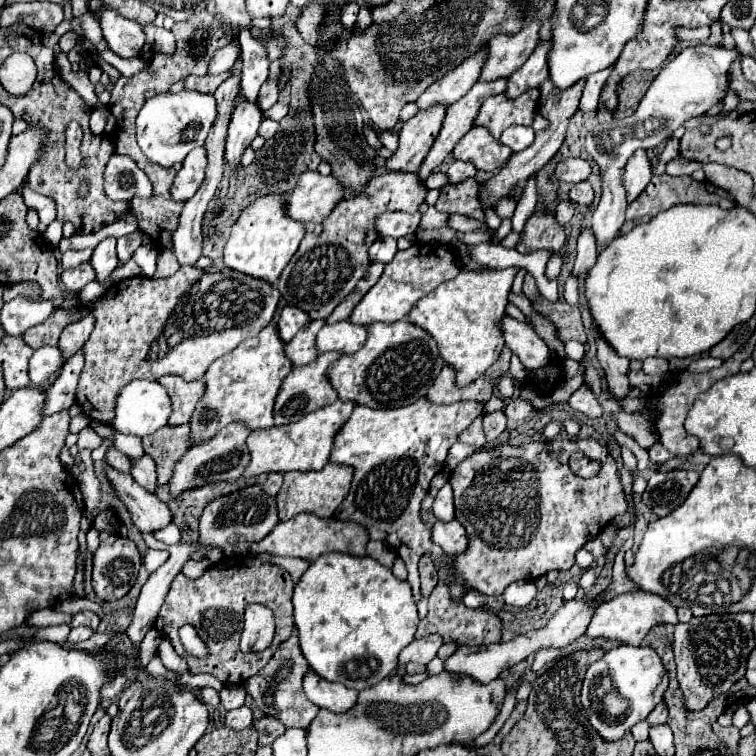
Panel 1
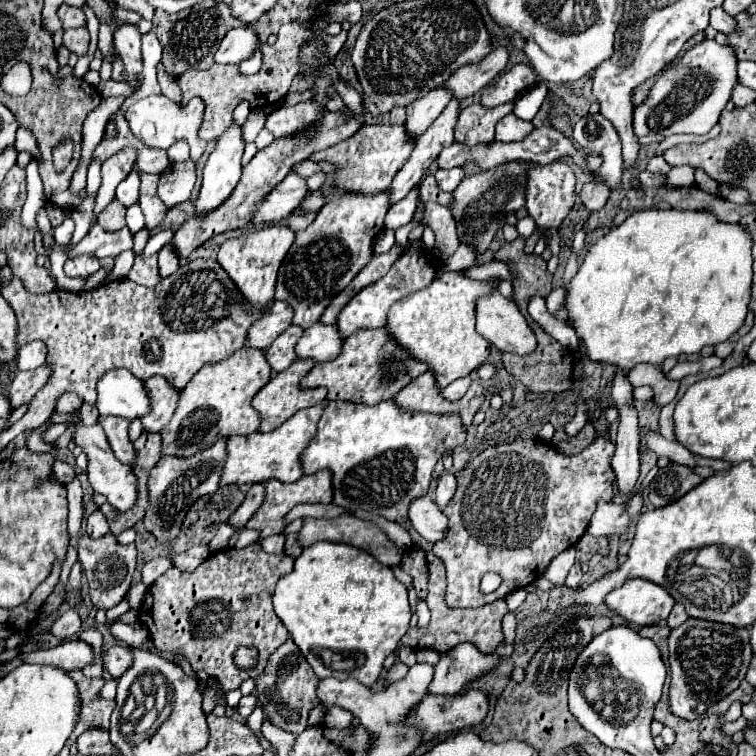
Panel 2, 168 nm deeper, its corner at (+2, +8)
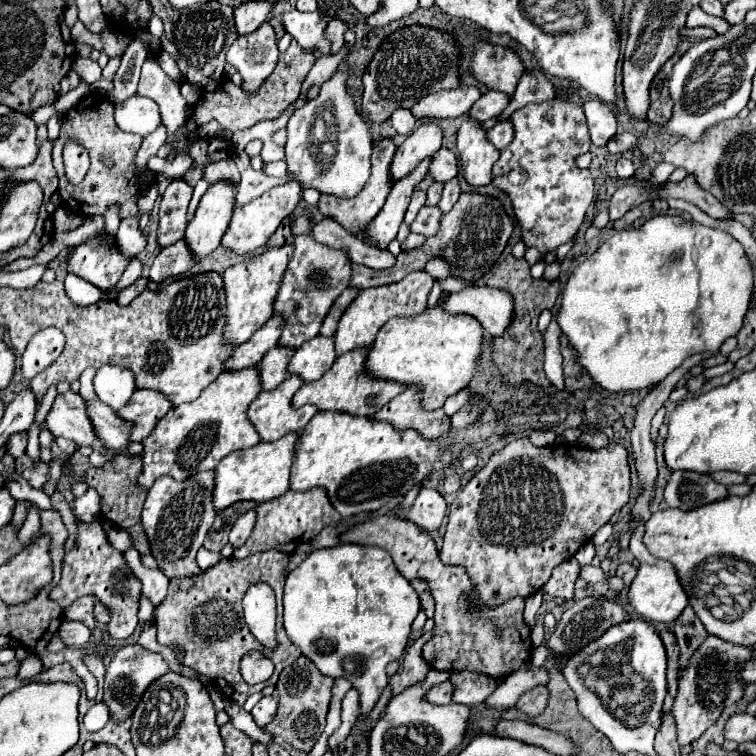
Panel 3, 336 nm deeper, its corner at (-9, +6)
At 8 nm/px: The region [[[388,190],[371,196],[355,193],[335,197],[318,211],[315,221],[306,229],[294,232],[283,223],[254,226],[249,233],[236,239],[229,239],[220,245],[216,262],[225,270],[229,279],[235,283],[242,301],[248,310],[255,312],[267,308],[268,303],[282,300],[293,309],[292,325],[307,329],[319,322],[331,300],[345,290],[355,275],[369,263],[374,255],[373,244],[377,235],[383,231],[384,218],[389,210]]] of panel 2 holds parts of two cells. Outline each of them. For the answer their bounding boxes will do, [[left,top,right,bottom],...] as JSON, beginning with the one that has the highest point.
[[274,190,389,330],[216,223,295,312]]

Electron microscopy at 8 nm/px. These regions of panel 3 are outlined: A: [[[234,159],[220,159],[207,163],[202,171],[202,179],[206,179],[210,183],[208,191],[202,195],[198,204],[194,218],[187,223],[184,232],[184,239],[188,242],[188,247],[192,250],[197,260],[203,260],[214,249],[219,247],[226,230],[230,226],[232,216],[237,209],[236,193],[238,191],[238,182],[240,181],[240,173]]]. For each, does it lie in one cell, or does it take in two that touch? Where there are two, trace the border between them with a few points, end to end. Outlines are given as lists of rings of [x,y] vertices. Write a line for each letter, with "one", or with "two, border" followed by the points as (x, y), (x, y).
A: two, border (211, 184), (216, 180), (224, 179), (233, 180), (237, 184)

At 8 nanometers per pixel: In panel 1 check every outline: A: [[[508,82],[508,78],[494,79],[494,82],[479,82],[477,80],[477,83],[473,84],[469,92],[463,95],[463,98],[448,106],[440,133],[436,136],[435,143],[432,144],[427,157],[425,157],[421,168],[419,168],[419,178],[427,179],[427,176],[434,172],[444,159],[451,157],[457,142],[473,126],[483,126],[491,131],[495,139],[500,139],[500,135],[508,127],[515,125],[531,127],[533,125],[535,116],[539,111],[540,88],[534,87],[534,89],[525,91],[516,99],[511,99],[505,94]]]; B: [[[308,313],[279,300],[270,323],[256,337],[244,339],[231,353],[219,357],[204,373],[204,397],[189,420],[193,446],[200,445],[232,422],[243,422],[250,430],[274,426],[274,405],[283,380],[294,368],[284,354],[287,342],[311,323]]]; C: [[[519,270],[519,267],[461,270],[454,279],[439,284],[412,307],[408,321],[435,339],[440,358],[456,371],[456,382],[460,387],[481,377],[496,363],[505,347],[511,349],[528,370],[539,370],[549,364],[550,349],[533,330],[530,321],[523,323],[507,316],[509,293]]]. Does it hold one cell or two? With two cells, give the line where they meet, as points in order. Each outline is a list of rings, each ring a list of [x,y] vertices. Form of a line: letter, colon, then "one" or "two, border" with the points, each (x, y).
A: two, border (504, 92), (489, 95), (482, 102), (475, 115), (474, 125)
B: two, border (286, 304), (279, 312), (276, 325), (278, 334), (285, 344)
C: two, border (506, 316), (499, 322), (505, 346)

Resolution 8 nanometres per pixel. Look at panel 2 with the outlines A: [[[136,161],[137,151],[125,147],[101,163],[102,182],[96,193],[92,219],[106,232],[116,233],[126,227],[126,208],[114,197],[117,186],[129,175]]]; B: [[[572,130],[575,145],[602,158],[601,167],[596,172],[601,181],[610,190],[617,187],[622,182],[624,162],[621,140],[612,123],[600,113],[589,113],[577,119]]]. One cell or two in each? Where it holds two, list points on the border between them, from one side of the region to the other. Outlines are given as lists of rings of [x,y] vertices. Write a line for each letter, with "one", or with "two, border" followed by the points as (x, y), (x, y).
A: two, border (113, 197), (104, 209), (95, 221)
B: one

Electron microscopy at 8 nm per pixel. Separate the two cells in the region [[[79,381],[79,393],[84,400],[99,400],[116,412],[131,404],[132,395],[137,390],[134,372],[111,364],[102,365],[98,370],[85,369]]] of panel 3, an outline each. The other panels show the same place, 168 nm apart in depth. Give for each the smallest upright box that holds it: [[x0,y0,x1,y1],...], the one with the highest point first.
[[93,364,137,412],[79,367,98,402]]

